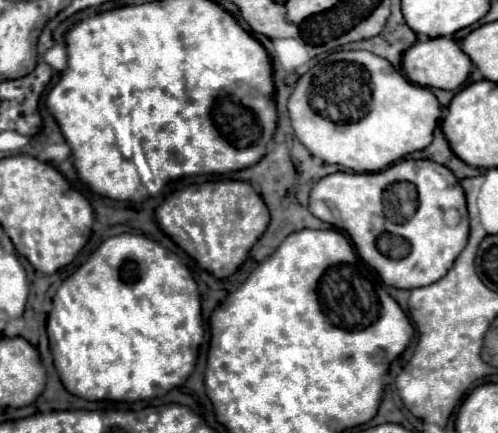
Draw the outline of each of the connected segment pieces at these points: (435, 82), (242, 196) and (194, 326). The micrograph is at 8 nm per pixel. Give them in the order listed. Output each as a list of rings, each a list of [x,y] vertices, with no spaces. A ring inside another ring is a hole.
[[[449,37],[417,41],[403,55],[403,71],[409,77],[409,81],[421,87],[431,87],[431,89],[457,89],[469,77],[471,67],[473,67],[471,59]]]
[[[207,181],[173,193],[155,211],[157,223],[201,269],[223,279],[247,259],[255,241],[269,225],[269,211],[259,193],[245,181]]]
[[[121,233],[115,237],[109,237],[107,241],[103,241],[99,245],[99,249],[87,259],[87,263],[83,263],[73,275],[69,275],[61,287],[57,289],[55,297],[53,297],[53,311],[49,313],[47,319],[47,337],[49,337],[49,349],[51,355],[55,359],[55,369],[61,377],[61,383],[65,385],[65,389],[81,399],[87,401],[125,401],[125,403],[133,403],[133,401],[141,401],[141,399],[151,399],[151,397],[161,397],[167,391],[171,391],[173,387],[179,387],[187,381],[187,377],[191,375],[193,367],[195,367],[195,359],[197,359],[197,351],[199,345],[203,341],[203,321],[201,321],[201,303],[199,303],[199,291],[197,285],[193,281],[191,271],[181,263],[181,259],[167,251],[165,247],[161,247],[157,241],[145,237],[145,235],[133,235],[133,233]]]

